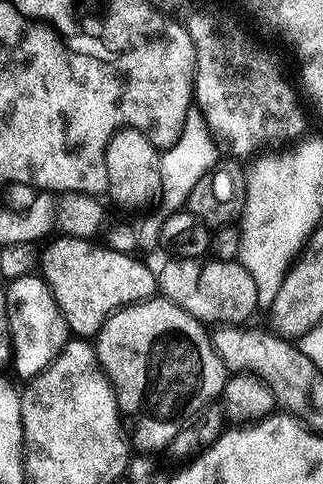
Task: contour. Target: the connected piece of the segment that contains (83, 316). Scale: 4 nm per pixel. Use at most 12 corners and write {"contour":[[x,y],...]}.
{"contour":[[65,235],[41,275],[68,329],[98,336],[156,295],[138,255]]}

